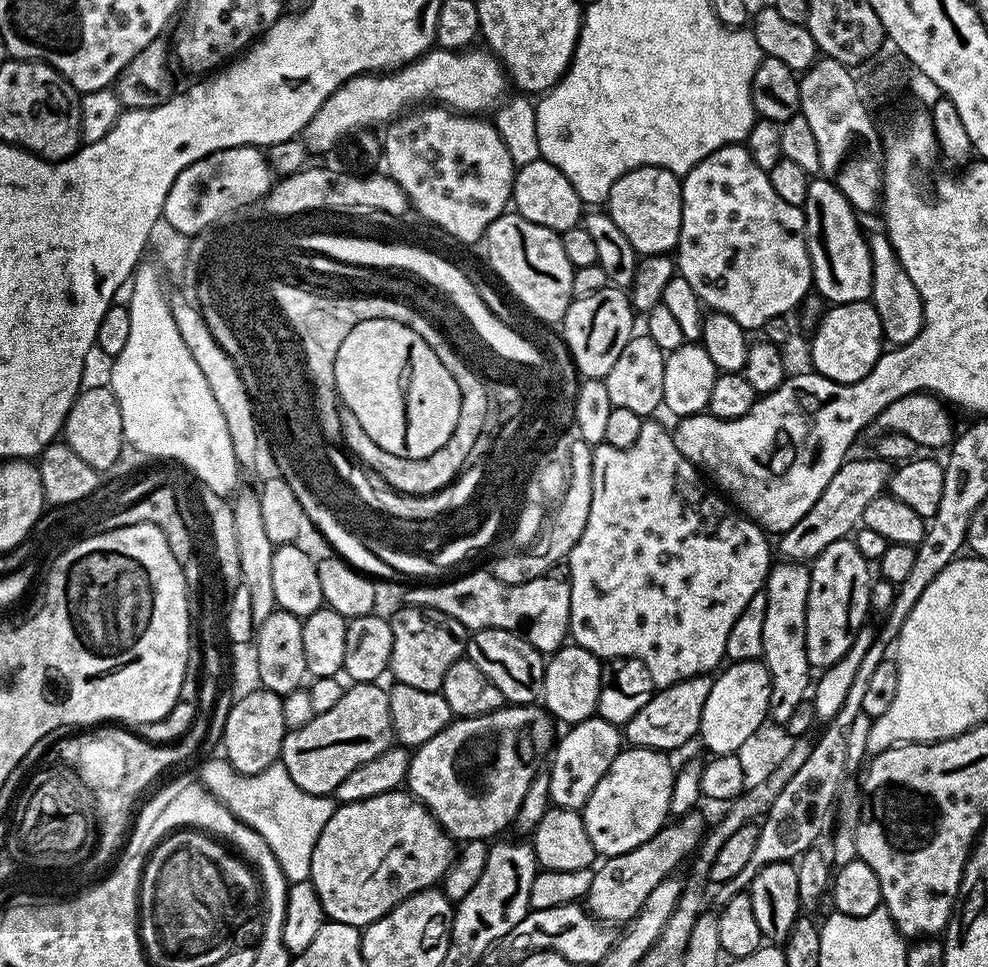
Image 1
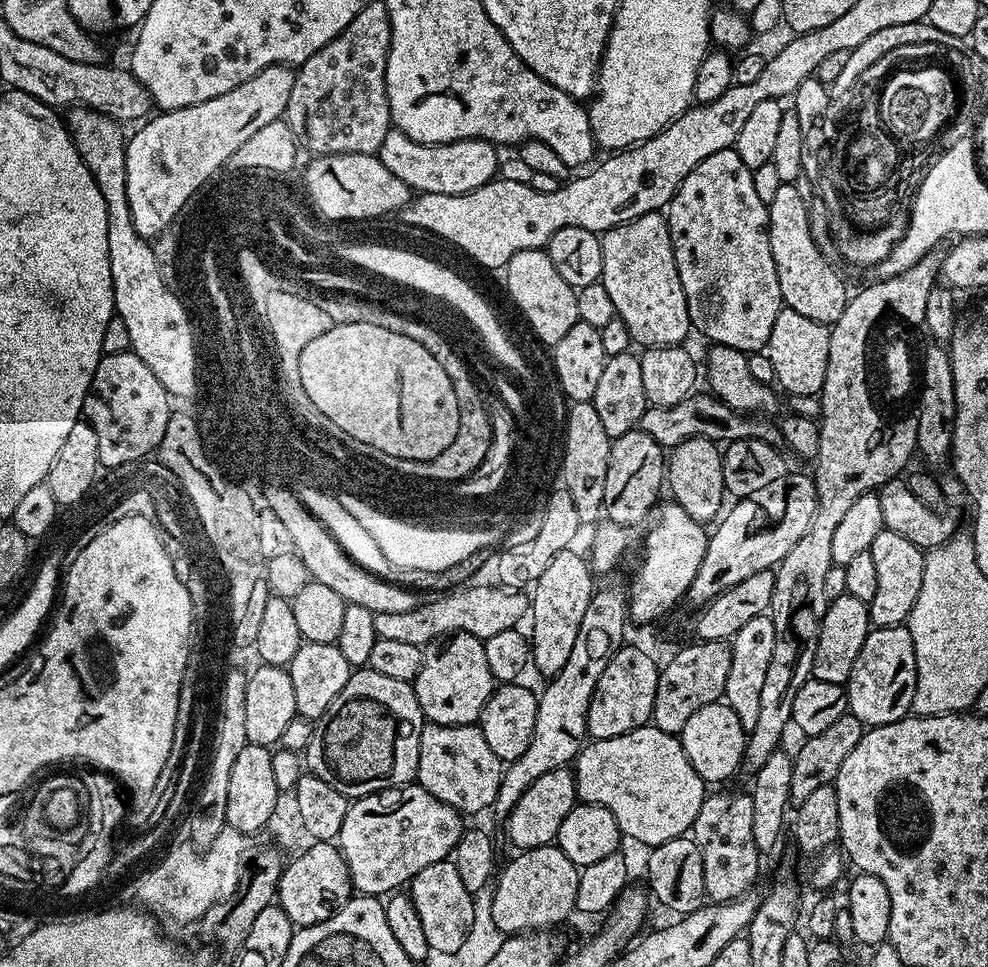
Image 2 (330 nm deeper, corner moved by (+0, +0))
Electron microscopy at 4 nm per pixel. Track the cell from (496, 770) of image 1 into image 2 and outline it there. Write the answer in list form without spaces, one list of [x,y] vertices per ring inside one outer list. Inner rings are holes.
[[[416,782],[399,788],[383,788],[380,792],[353,799],[346,810],[346,818],[342,818],[342,830],[338,837],[338,847],[344,855],[353,889],[365,896],[377,898],[387,897],[403,889],[415,878],[418,870],[426,870],[426,866],[434,866],[434,862],[451,857],[466,827],[465,821],[460,820],[463,820],[461,813],[446,806],[446,802],[434,798],[434,794]]]

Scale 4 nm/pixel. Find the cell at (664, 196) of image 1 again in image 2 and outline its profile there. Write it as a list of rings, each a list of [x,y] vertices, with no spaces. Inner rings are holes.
[[[651,212],[614,226],[600,236],[600,245],[600,280],[614,301],[617,317],[626,322],[633,345],[641,349],[683,345],[693,327],[686,306],[686,290],[682,290],[682,278],[678,278],[674,262],[667,215]]]

